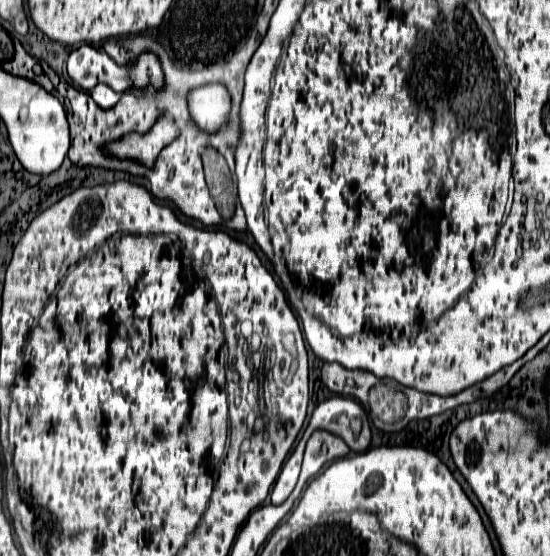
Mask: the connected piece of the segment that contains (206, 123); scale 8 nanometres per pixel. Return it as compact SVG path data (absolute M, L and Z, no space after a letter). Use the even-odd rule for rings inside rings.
M222 84L202 86L188 96L190 114L206 132L218 130L230 112L230 94Z

